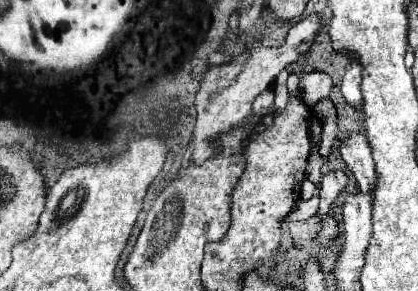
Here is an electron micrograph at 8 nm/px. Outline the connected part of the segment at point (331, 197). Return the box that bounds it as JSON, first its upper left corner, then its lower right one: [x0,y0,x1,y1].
[319,171,349,223]

